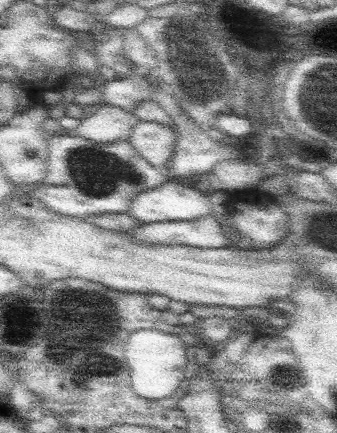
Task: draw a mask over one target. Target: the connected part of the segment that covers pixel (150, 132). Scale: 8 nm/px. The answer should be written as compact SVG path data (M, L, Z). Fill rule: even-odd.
M140 122L133 128L129 141L143 159L157 171L167 174L177 138L175 128L155 122Z

